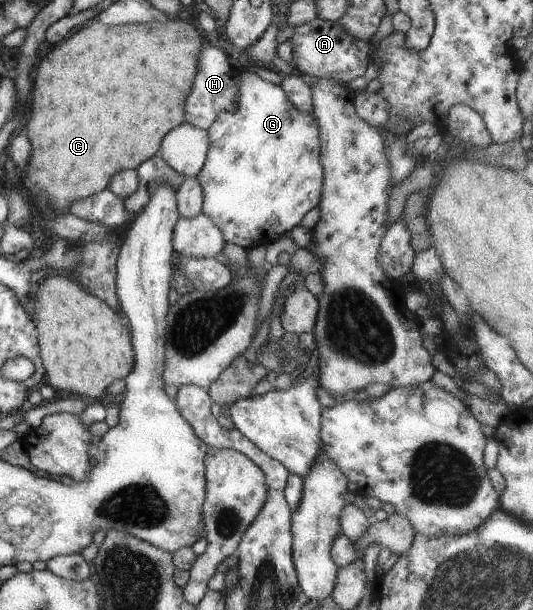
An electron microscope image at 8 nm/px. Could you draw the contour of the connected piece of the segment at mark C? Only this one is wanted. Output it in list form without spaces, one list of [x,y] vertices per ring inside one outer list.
[[[177,17],[168,18],[163,22],[150,22],[150,24],[130,23],[118,26],[106,26],[95,21],[91,25],[81,26],[72,35],[67,34],[64,40],[62,39],[53,45],[53,49],[50,49],[37,64],[38,69],[30,91],[32,102],[29,114],[26,114],[27,119],[24,126],[30,145],[30,158],[26,162],[24,172],[19,175],[21,176],[20,182],[26,188],[28,208],[36,210],[36,216],[40,216],[44,222],[54,220],[56,216],[63,214],[74,200],[92,196],[107,188],[111,176],[114,176],[117,172],[124,169],[135,169],[141,162],[158,154],[162,137],[175,126],[184,123],[184,100],[192,90],[192,81],[196,72],[196,58],[198,58],[198,54],[200,54],[204,45],[204,39],[194,26]]]

